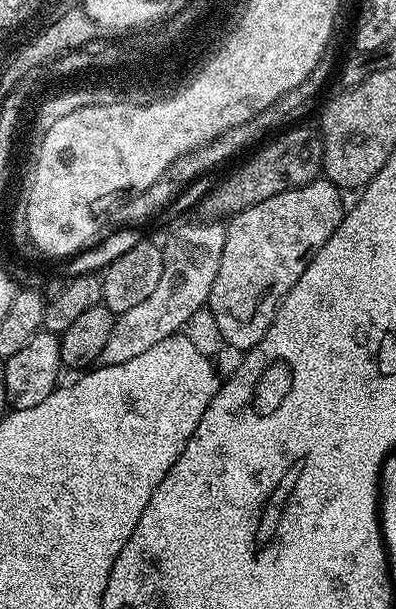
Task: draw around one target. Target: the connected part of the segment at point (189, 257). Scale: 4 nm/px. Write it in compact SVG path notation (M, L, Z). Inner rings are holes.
M206 221L210 223L186 223L162 247L164 257L164 273L160 273L160 281L156 290L140 305L128 309L128 313L117 316L112 325L112 333L104 344L101 362L105 365L120 365L139 353L145 353L164 341L164 337L172 337L183 330L182 327L198 310L205 308L210 301L212 281L216 281L216 269L220 269L220 253L224 253L224 237L226 223L222 221Z

